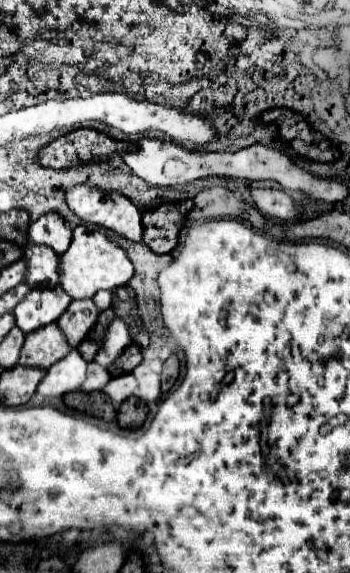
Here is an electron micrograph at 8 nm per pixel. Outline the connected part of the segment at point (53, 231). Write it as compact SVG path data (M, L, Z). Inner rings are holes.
M50 212L50 214L40 216L30 226L28 236L30 236L30 242L32 244L48 246L56 254L64 254L68 250L70 238L72 238L72 228L70 228L70 224L62 216Z

